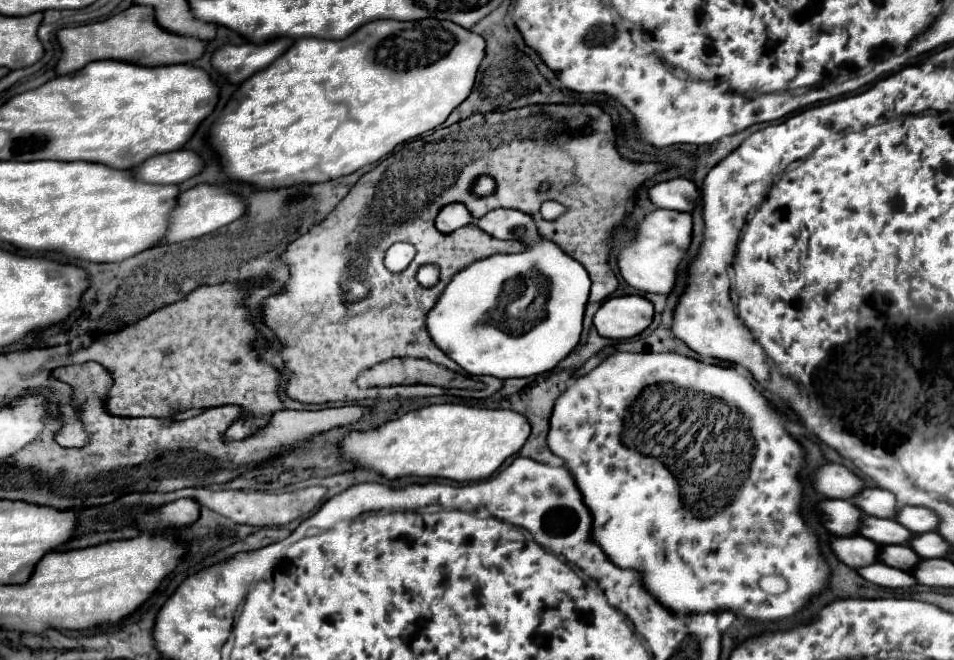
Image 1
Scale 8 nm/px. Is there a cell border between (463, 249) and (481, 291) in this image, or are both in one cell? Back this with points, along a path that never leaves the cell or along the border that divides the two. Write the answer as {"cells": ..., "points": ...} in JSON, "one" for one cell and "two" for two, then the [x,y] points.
{"cells":"two","points":[[430,310],[435,305],[435,302],[438,302],[439,296],[447,287],[447,284],[463,268],[467,267]]}

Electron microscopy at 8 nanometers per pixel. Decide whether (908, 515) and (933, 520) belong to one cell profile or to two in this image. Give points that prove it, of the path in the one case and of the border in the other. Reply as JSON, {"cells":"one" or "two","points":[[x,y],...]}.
{"cells":"one","points":[[913,520]]}

